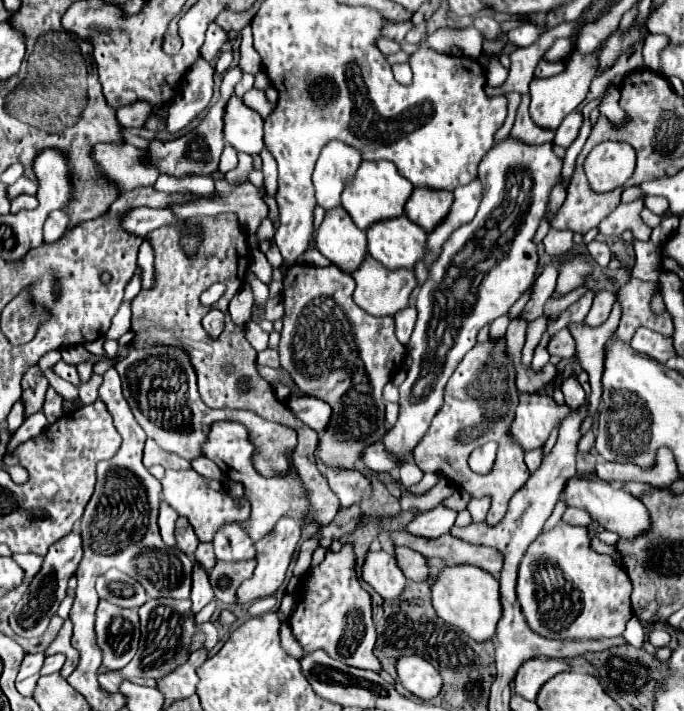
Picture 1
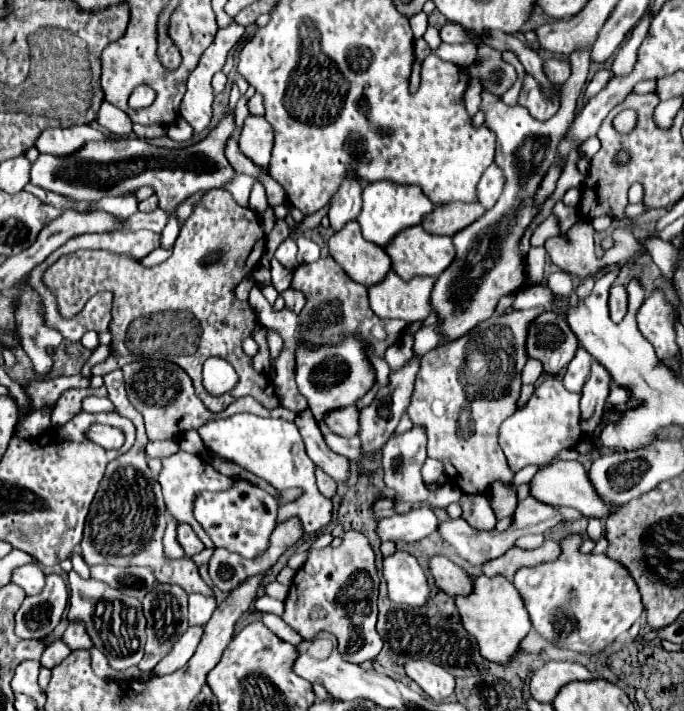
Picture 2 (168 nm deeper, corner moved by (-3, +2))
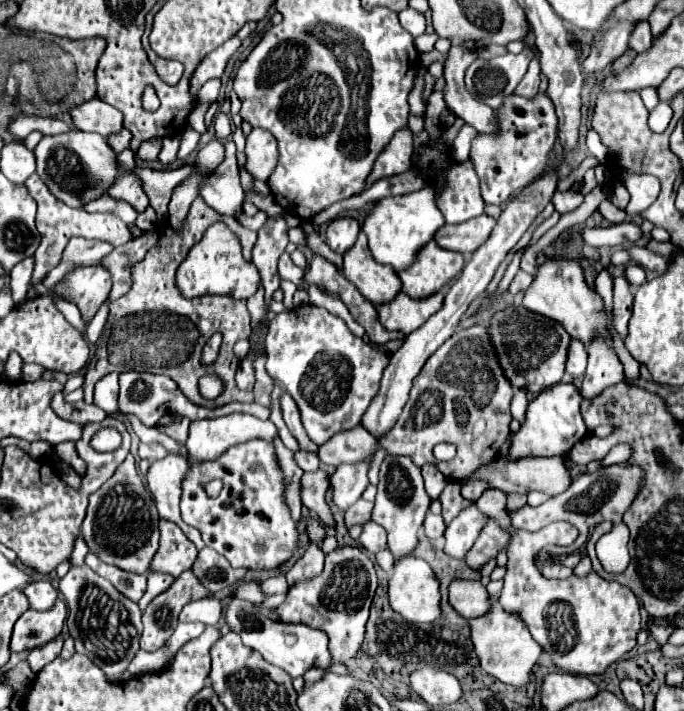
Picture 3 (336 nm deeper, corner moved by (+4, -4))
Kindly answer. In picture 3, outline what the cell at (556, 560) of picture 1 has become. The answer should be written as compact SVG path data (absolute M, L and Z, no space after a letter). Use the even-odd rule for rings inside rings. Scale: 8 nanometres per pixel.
M525 531L515 533L511 545L509 545L509 563L507 563L507 575L505 575L505 587L499 597L499 603L505 611L517 613L521 621L527 625L531 637L551 655L555 665L563 671L577 673L577 675L599 675L603 673L611 663L623 659L635 645L637 645L637 633L641 631L641 619L639 619L639 601L637 597L627 589L621 587L615 581L601 579L595 571L591 571L587 577L569 577L569 579L545 579L541 571L533 565L531 559L525 559Z

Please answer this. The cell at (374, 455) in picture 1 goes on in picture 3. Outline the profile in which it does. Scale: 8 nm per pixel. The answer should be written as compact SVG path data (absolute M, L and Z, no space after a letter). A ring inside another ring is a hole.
M315 305L279 313L269 323L265 347L267 373L295 399L303 427L317 445L331 439L331 409L367 409L389 363L387 351L369 347L369 343L349 331L341 317Z

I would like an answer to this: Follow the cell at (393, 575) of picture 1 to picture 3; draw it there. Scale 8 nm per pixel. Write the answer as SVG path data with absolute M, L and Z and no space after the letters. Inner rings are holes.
M413 555L395 561L393 573L389 579L389 601L397 613L401 613L407 621L413 621L413 623L433 623L441 617L439 581L433 569L427 565L427 561L417 559Z

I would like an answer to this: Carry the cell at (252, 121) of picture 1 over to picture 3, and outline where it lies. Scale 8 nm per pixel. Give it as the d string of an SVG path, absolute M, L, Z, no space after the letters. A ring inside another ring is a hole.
M253 129L247 137L245 155L247 171L259 181L267 181L277 167L277 139L265 129Z

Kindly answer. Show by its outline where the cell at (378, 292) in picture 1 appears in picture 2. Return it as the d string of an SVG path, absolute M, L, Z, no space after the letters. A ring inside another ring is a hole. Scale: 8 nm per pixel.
M388 271L384 281L368 287L370 307L380 319L424 321L432 313L428 303L432 285L432 277L412 277L412 281L404 281L394 271Z

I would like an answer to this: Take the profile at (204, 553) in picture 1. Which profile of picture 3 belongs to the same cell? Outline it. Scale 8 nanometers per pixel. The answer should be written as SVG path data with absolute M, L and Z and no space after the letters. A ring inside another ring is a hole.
M185 571L181 577L177 577L175 583L153 599L143 613L145 629L141 635L141 649L157 651L173 635L183 605L203 599L207 593L209 591L199 583L193 571Z

